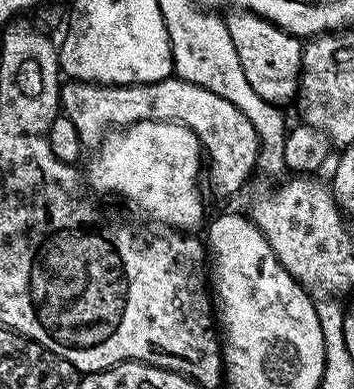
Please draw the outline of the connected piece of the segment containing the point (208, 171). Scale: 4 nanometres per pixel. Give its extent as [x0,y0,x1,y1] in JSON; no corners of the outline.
[59,75,261,197]

